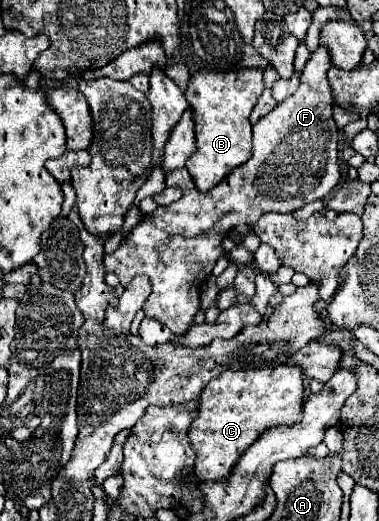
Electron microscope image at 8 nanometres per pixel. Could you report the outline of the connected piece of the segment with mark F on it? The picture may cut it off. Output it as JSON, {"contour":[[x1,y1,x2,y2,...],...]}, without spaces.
{"contour":[[319,47,315,55,307,61,301,83,297,91,287,97,283,103,275,107,269,115,265,115,257,125,253,125,253,155,247,163,239,165,223,183,219,183,211,191,197,191,191,175,187,169,175,169,167,173,167,185,169,187,181,187,183,197,167,207,157,207,151,215,145,215,143,221,129,233,127,241,119,245,119,249,105,257,105,269,113,271,123,285,129,285,135,275,149,275,153,291,149,299,143,305,143,311,147,317,159,319,163,325,167,325,175,335,183,335,187,327,193,325,193,317,199,309,199,297,201,297,201,285,211,275,217,259,223,253,223,239,225,235,235,227,235,223,229,223,229,215,233,215,237,209,255,209,255,221,263,213,293,213,301,209,303,205,323,199,331,193,331,189,339,183,339,165,337,165,337,153,339,153,339,131,333,121,333,93,327,81,327,71,331,67,331,61,327,57,327,49]]}

